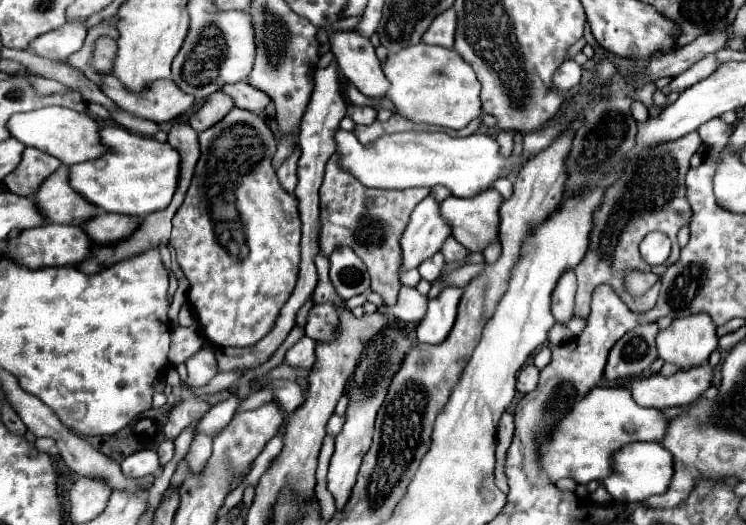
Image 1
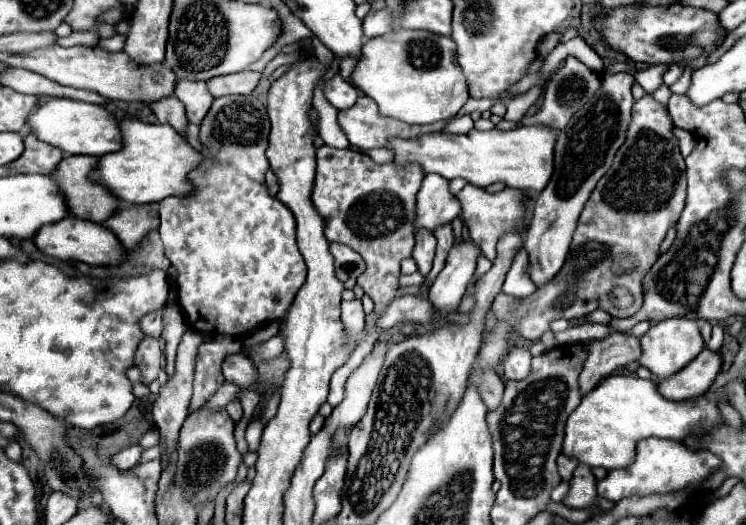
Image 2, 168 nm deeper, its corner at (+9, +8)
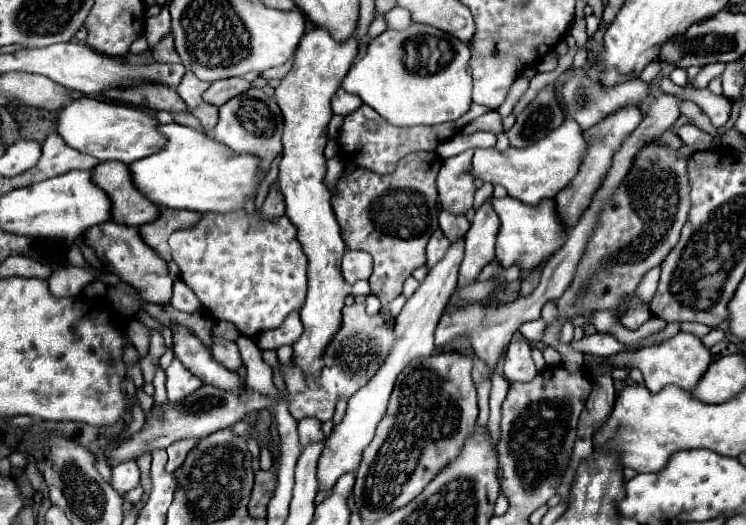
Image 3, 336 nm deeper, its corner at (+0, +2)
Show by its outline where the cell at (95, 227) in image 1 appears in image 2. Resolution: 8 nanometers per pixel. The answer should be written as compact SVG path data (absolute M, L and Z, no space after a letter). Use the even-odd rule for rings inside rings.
M121 205L105 221L105 227L117 235L125 249L135 249L143 235L159 227L159 205Z

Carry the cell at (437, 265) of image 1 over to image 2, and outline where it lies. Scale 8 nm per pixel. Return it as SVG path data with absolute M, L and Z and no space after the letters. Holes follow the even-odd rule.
M417 231L413 259L415 259L421 275L427 275L431 271L433 257L435 257L435 237L433 237L433 233L429 233L429 231Z

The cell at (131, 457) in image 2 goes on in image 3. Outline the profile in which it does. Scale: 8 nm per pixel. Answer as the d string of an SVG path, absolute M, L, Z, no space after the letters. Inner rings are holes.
M126 461L126 463L116 465L112 469L110 485L118 493L128 493L130 489L138 487L140 485L140 469L138 469L136 461Z

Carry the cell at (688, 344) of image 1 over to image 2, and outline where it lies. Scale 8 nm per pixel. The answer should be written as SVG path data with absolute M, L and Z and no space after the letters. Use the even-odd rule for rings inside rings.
M673 317L673 319L663 319L641 337L641 357L639 363L647 367L655 377L669 377L683 369L689 361L693 361L701 351L703 351L703 337L699 333L699 325L695 319L685 319L685 317Z

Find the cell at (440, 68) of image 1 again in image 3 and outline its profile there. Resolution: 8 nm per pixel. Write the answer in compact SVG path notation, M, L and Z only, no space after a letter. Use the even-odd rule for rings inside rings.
M412 23L404 31L386 29L382 35L374 37L368 43L366 55L350 67L340 87L352 95L362 97L366 105L376 109L392 125L414 127L414 125L436 125L444 121L456 121L468 111L472 103L470 57L472 57L470 47L458 41L454 35L442 33L440 29L434 29L430 25Z

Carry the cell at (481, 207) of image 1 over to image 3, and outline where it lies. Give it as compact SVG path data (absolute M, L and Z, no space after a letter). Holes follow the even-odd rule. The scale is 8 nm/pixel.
M514 197L492 199L492 205L500 217L500 231L496 239L496 259L504 265L520 265L522 271L534 269L536 265L550 259L566 241L566 229L558 217L556 205L550 199L544 199L540 205L532 207Z

